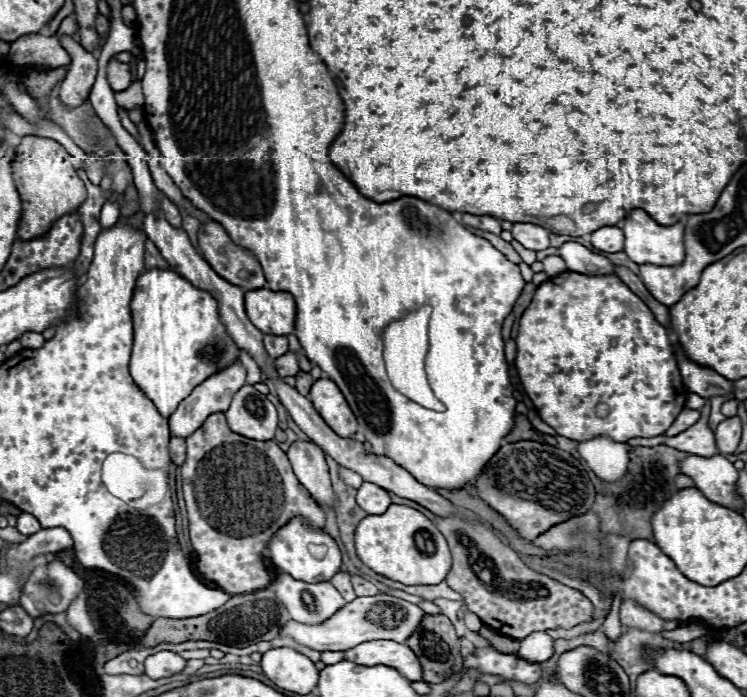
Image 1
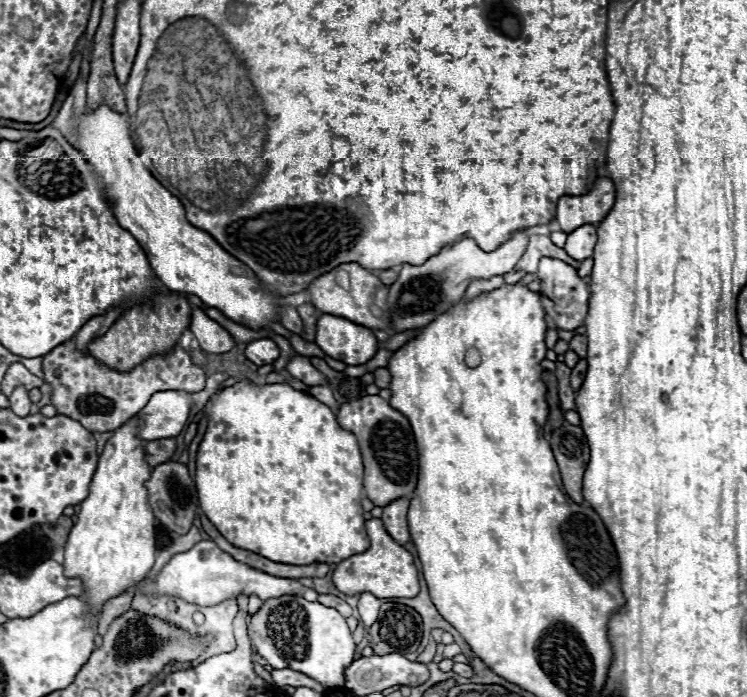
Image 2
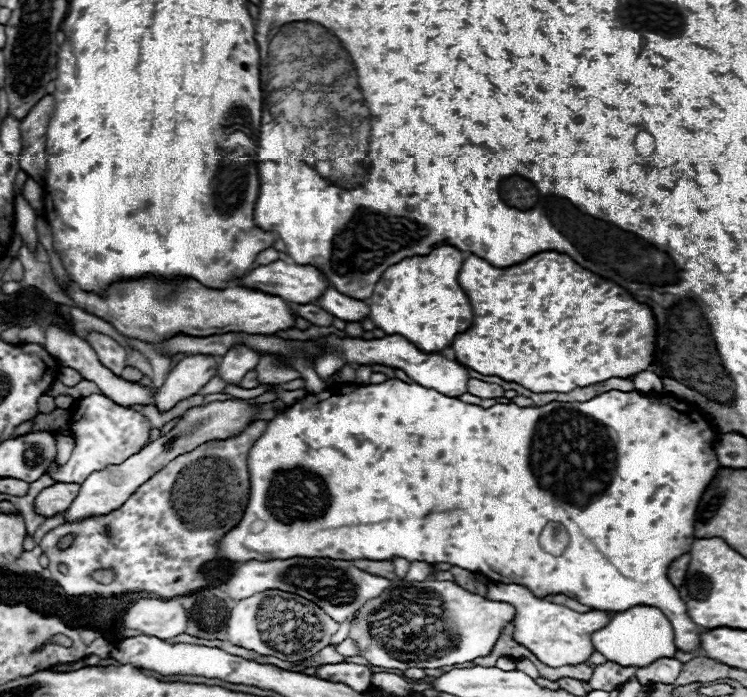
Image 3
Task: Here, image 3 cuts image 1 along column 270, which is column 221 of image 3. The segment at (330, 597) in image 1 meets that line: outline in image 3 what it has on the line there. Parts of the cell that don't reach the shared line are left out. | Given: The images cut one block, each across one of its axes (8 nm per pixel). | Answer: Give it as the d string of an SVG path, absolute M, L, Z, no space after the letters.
M288 558L288 560L252 560L240 564L230 572L220 590L224 590L232 600L248 598L256 592L264 592L270 588L278 588L284 592L298 594L306 600L316 602L330 618L336 622L344 622L350 614L354 614L366 600L380 596L384 590L390 588L392 582L380 576L372 576L354 568L346 560L330 560L330 558Z

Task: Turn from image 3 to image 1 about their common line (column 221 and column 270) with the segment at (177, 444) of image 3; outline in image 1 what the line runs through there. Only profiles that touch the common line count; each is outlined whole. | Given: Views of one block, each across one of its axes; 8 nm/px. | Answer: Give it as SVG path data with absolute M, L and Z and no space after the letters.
M250 384L242 386L234 394L232 404L224 414L230 430L240 436L262 442L274 438L278 426L276 408L264 394L254 390Z

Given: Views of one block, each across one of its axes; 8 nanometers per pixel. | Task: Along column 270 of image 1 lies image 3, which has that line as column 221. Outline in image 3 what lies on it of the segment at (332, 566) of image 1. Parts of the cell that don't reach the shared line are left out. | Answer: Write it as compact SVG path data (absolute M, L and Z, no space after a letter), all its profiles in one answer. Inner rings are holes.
M392 378L392 380L386 380L382 384L370 384L370 386L354 386L354 384L340 384L340 386L332 386L332 388L326 388L324 392L320 394L308 394L304 396L300 402L296 402L294 406L286 408L282 414L278 414L274 420L268 422L264 434L254 442L252 450L248 452L248 474L250 474L250 482L252 482L252 494L248 496L248 510L244 510L244 518L232 528L228 530L228 534L224 534L224 538L218 542L218 556L222 560L230 560L230 562L238 562L238 564L244 564L248 560L274 560L274 558L280 558L280 560L286 560L286 558L294 558L294 556L300 556L300 558L332 558L332 560L392 560L392 558L406 558L408 562L428 562L428 564L438 564L438 562L448 562L452 566L458 566L458 568L464 568L464 570L470 570L470 572L480 572L484 574L486 578L490 578L492 582L504 582L504 584L522 584L522 586L528 586L528 590L532 590L532 594L536 594L538 598L546 598L548 594L564 594L568 598L574 598L578 600L580 604L584 606L590 606L594 610L604 610L604 612L616 612L616 610L628 610L628 606L636 606L636 604L648 604L648 606L656 606L664 612L664 616L672 622L672 628L674 628L674 642L676 642L676 648L678 650L684 650L684 652L696 652L698 646L700 646L700 632L702 632L702 626L694 624L688 616L688 610L686 610L686 604L682 602L676 586L668 580L668 566L680 556L680 554L686 554L694 542L694 522L696 522L696 510L698 510L698 504L700 504L700 498L704 494L704 490L708 488L708 484L712 482L712 478L716 476L716 472L722 468L718 458L716 458L716 450L714 450L714 444L716 444L716 432L712 430L712 426L708 424L708 420L704 418L704 414L700 410L696 410L692 404L684 402L684 400L676 400L672 396L646 396L644 392L638 392L638 390L632 390L632 392L620 392L620 390L610 390L610 392L604 392L592 400L586 400L586 402L550 402L550 404L544 404L544 406L526 406L526 408L520 408L516 404L496 404L492 408L480 408L480 406L474 406L474 404L466 404L466 402L460 402L458 398L450 398L446 394L440 394L436 390L428 390L420 384L408 384L408 382L402 382L398 378ZM548 522L556 522L556 524L562 524L568 532L568 546L566 550L562 552L562 556L552 556L548 554L542 546L540 546L540 534L542 530L546 528Z

